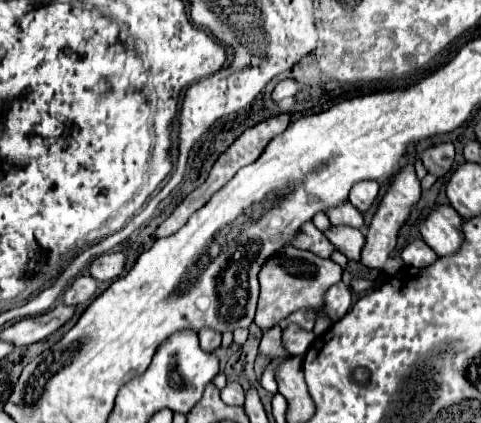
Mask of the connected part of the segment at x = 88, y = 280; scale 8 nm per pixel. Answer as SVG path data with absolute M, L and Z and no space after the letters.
M81 274L75 278L75 282L65 290L63 294L63 302L69 304L69 306L77 306L77 304L83 304L87 300L91 300L99 290L99 282L89 276L89 274Z

